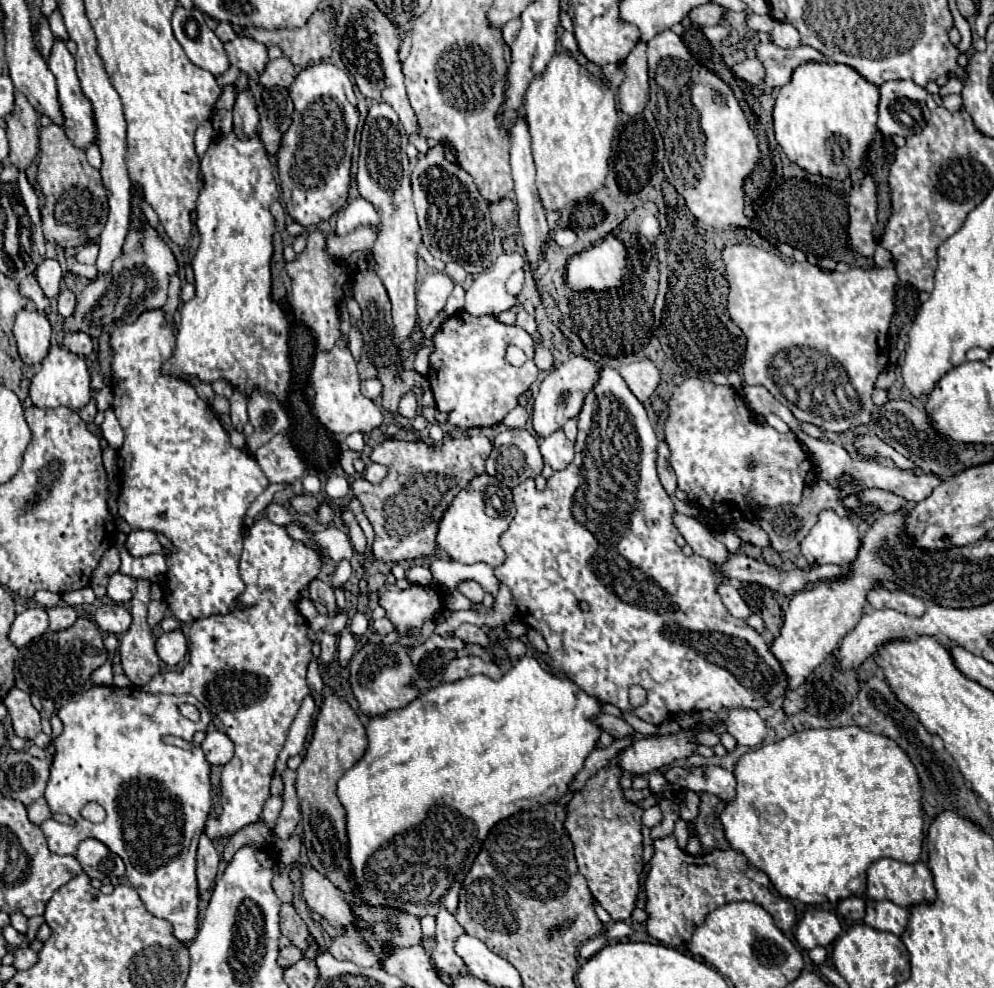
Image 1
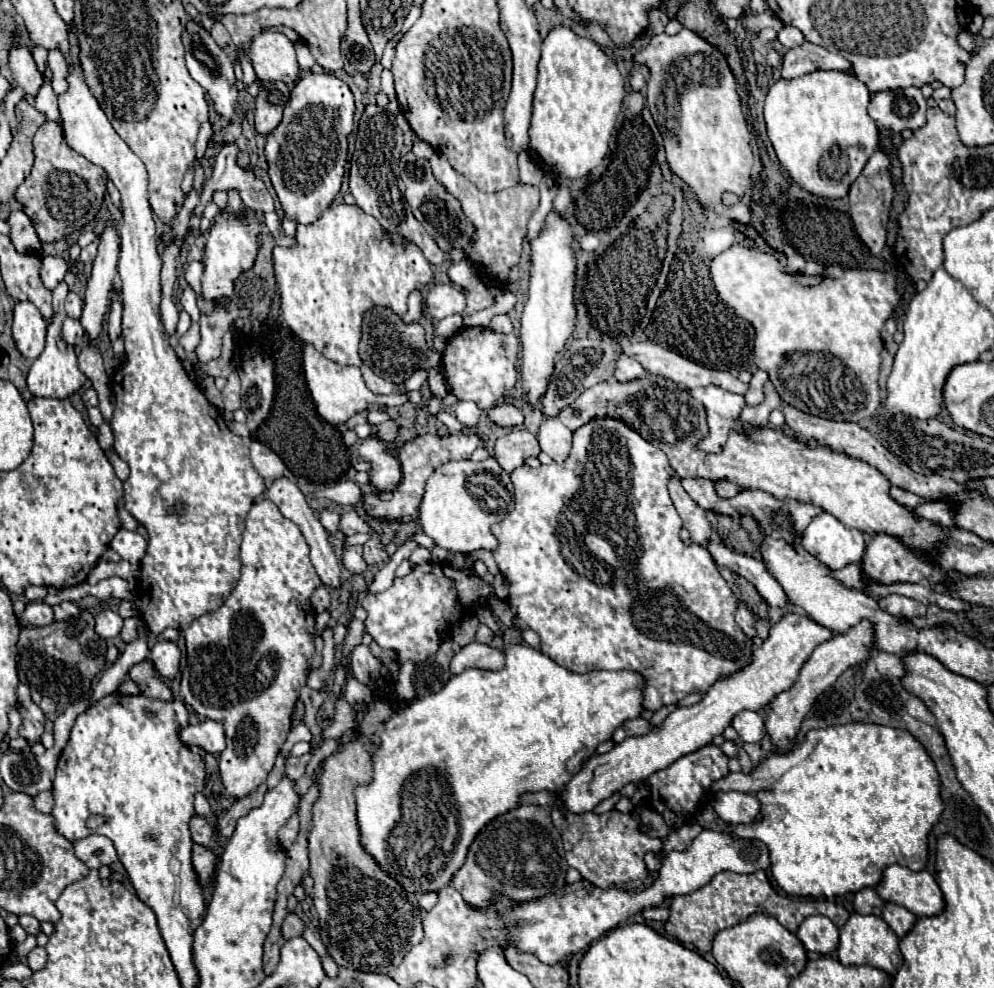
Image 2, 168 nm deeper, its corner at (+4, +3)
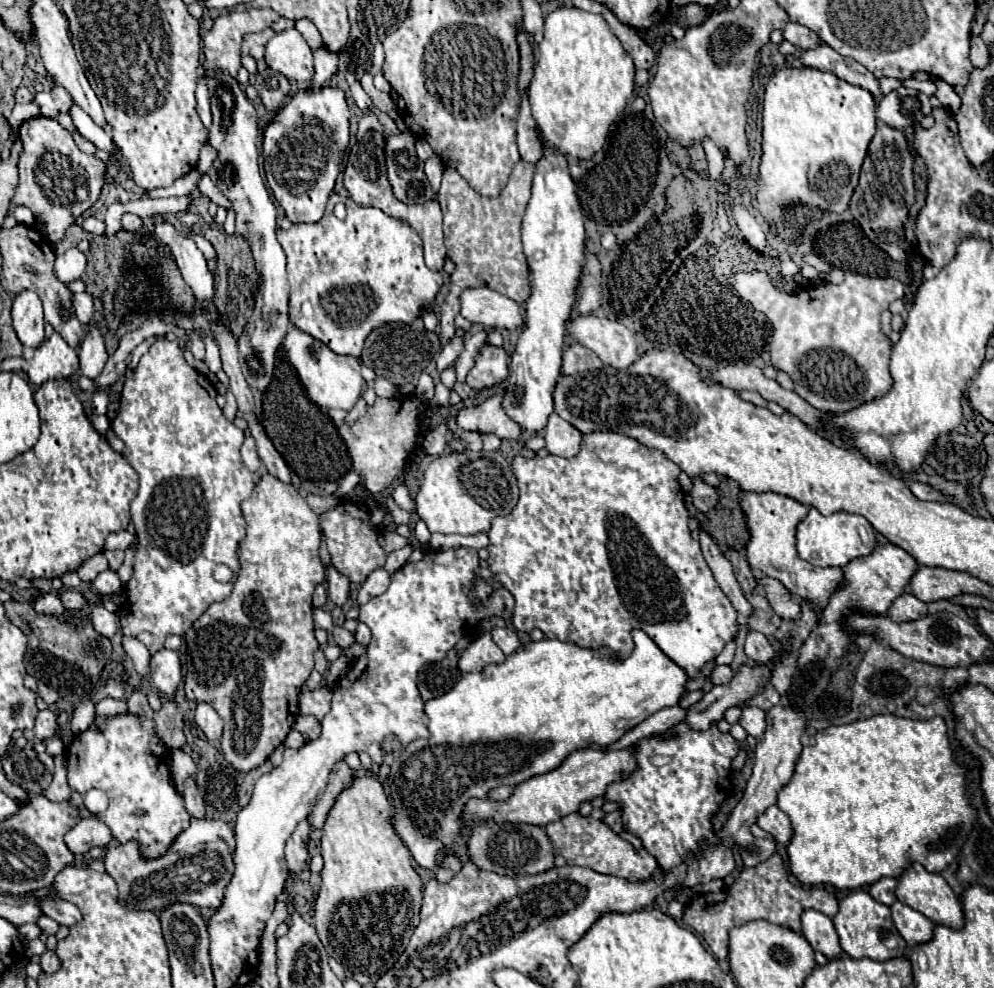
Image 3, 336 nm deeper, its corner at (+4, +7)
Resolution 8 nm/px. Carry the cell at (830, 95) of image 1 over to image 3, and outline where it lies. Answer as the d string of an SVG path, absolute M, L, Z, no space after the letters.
M813 67L777 71L763 97L763 155L757 171L757 209L769 225L785 219L793 205L815 205L823 211L843 213L857 187L867 147L875 135L875 99L869 91Z

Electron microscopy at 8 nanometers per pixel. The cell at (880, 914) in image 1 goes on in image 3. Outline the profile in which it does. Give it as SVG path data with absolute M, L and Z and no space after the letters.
M895 901L891 905L891 913L893 913L893 923L895 923L897 931L909 943L909 947L915 947L915 945L921 945L921 943L927 943L933 939L935 923L929 921L919 911L907 907L901 901Z

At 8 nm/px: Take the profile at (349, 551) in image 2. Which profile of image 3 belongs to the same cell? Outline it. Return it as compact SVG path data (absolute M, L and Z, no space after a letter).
M337 503L333 509L319 515L325 543L331 555L333 567L345 575L351 583L363 583L375 569L385 565L387 553L377 541L377 527L371 525L369 507L363 503Z

